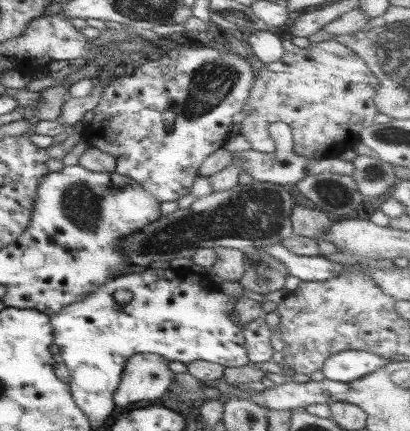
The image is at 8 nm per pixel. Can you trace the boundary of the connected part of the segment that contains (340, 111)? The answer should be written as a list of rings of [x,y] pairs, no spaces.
[[[282,39],[283,53],[275,63],[264,64],[254,75],[254,84],[246,97],[242,112],[248,114],[240,121],[238,133],[257,152],[269,154],[274,151],[274,142],[268,134],[268,125],[282,122],[291,129],[292,151],[308,159],[337,157],[345,149],[353,149],[359,143],[359,133],[373,124],[377,110],[373,98],[378,92],[378,81],[362,62],[362,59],[348,47],[337,41],[314,41],[306,49],[299,49],[291,41]]]

